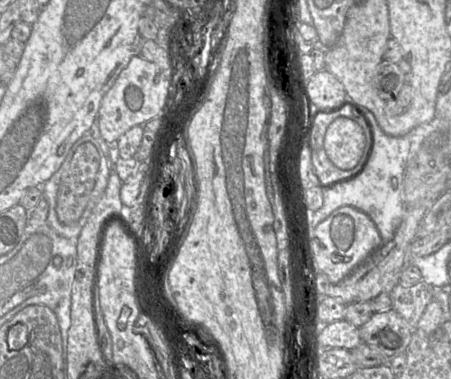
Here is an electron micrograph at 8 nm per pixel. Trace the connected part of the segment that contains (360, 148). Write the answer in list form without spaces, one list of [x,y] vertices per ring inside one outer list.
[[[344,116],[327,128],[323,149],[329,160],[341,170],[355,170],[365,158],[366,137],[360,125]]]

